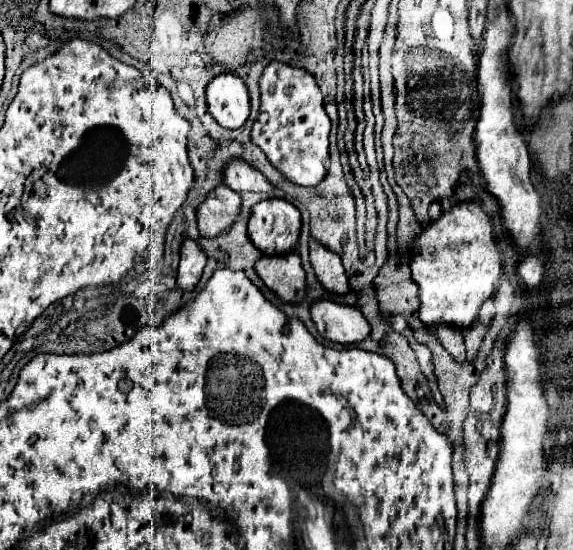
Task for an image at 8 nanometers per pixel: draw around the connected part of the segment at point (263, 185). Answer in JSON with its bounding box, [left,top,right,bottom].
[224,159,272,193]

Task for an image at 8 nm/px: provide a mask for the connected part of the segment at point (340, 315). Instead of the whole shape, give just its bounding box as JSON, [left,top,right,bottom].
[312,299,370,345]

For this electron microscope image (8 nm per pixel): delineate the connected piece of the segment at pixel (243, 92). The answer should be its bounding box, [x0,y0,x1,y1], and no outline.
[206,73,250,129]

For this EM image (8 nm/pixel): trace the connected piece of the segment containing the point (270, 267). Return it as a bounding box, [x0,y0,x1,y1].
[256,253,306,303]

